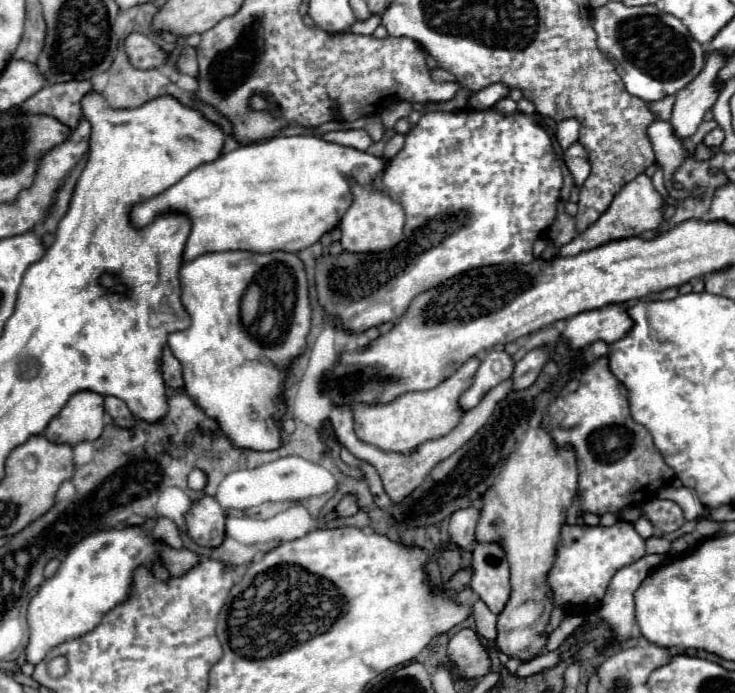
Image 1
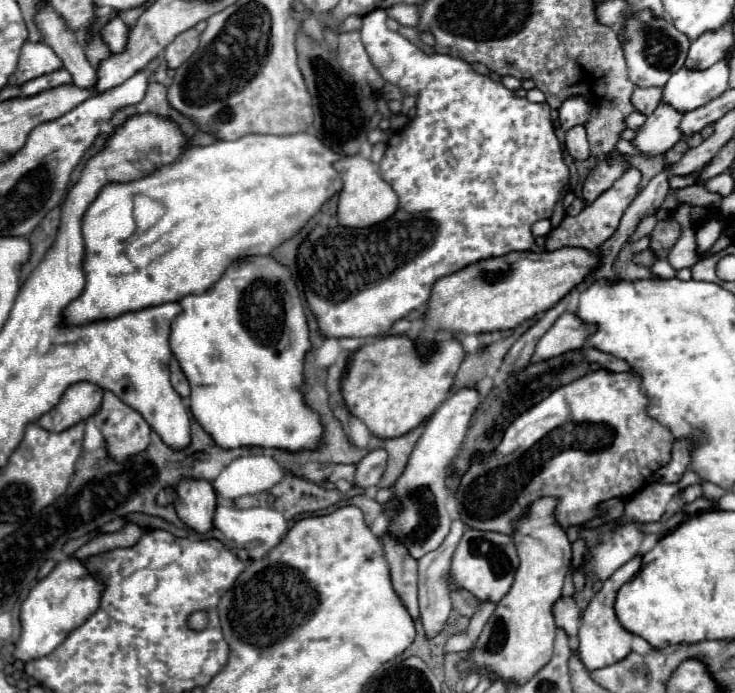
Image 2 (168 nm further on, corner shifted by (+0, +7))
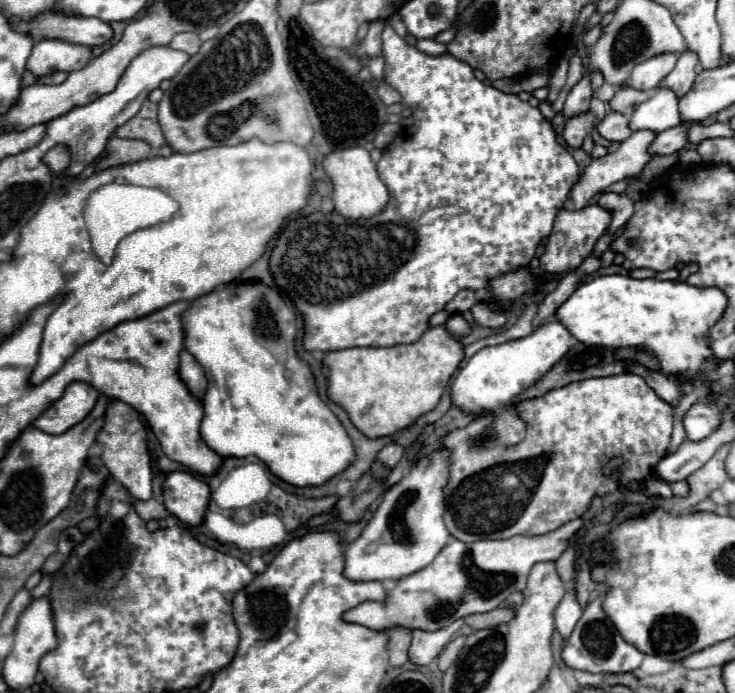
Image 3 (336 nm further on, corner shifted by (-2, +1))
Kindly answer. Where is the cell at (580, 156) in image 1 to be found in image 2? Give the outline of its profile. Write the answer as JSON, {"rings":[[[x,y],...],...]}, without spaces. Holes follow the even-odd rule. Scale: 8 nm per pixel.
{"rings":[[[577,125],[567,131],[567,153],[577,161],[585,161],[589,157],[589,141],[585,137],[583,125]]]}

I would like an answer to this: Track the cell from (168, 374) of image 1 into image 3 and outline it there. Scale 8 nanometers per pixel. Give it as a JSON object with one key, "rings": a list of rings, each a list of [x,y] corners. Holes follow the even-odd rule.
{"rings":[[[181,351],[181,355],[179,355],[179,377],[185,383],[185,387],[189,389],[189,393],[201,401],[207,391],[207,377],[205,377],[203,367],[187,351]]]}

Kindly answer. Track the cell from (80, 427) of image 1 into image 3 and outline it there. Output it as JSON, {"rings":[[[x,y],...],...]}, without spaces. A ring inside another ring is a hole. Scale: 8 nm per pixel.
{"rings":[[[73,381],[71,385],[67,385],[67,389],[63,391],[63,395],[59,399],[55,399],[35,421],[33,427],[51,433],[51,435],[59,435],[65,433],[67,429],[71,429],[73,425],[77,425],[79,421],[83,421],[87,417],[87,413],[93,409],[93,405],[99,399],[99,391],[83,381]]]}

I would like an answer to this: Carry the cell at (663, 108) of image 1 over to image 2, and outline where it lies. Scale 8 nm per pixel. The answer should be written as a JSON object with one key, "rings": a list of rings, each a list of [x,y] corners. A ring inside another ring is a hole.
{"rings":[[[637,87],[637,89],[633,91],[631,101],[633,101],[633,105],[635,105],[635,109],[637,109],[639,113],[651,115],[651,113],[657,109],[657,105],[661,103],[661,91],[663,91],[661,87],[647,87],[647,89]]]}

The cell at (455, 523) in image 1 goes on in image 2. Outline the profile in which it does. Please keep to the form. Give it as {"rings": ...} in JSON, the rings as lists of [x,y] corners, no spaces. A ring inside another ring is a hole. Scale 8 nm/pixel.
{"rings":[[[461,519],[451,523],[451,531],[445,537],[445,541],[431,553],[427,553],[425,557],[419,559],[419,609],[421,609],[421,621],[423,627],[427,631],[429,637],[437,635],[441,631],[441,627],[445,625],[449,611],[451,611],[451,599],[449,599],[449,567],[451,567],[451,559],[453,559],[453,551],[457,549],[457,543],[461,541],[461,535],[465,533],[465,523],[461,523]]]}

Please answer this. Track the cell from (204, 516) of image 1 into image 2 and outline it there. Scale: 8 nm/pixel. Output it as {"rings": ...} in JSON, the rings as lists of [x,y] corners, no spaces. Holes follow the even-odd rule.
{"rings":[[[183,479],[177,487],[175,509],[179,519],[197,533],[213,529],[213,515],[217,509],[217,495],[209,481]]]}

